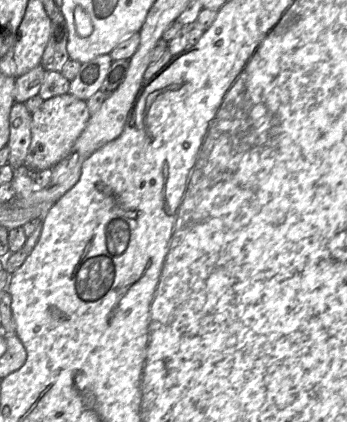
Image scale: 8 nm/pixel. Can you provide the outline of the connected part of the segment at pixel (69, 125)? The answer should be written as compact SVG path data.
M66 93L42 103L40 108L32 114L31 142L23 162L24 167L34 172L51 170L72 152L76 140L91 116L86 102Z

